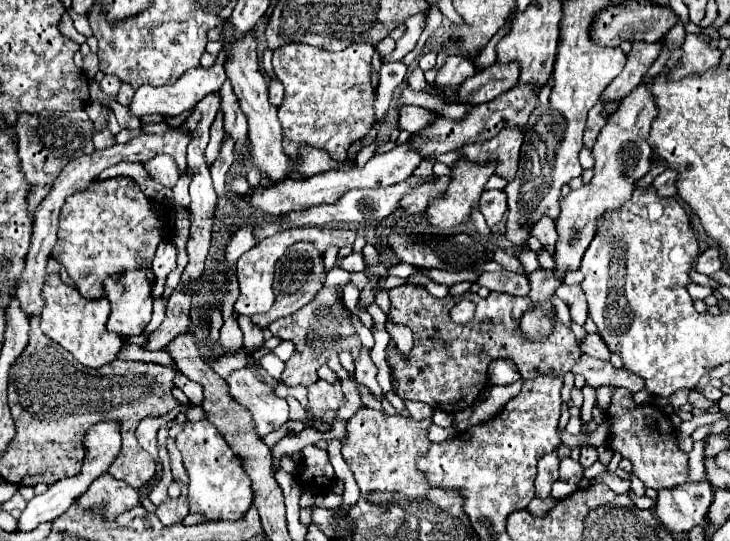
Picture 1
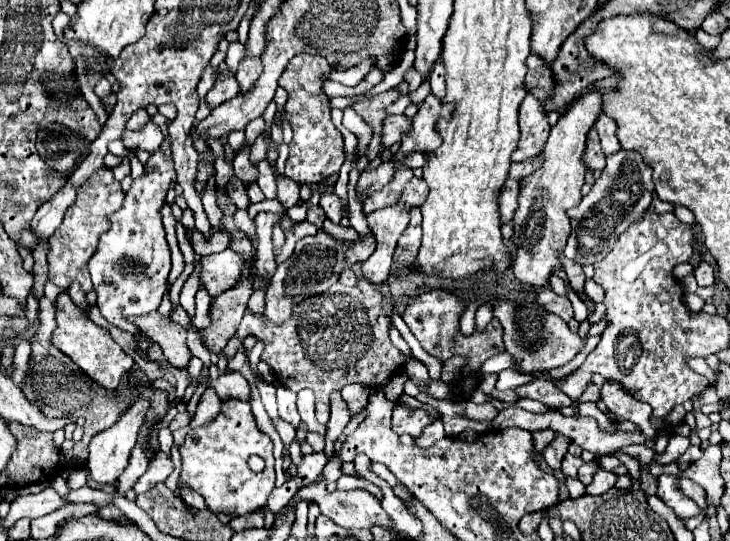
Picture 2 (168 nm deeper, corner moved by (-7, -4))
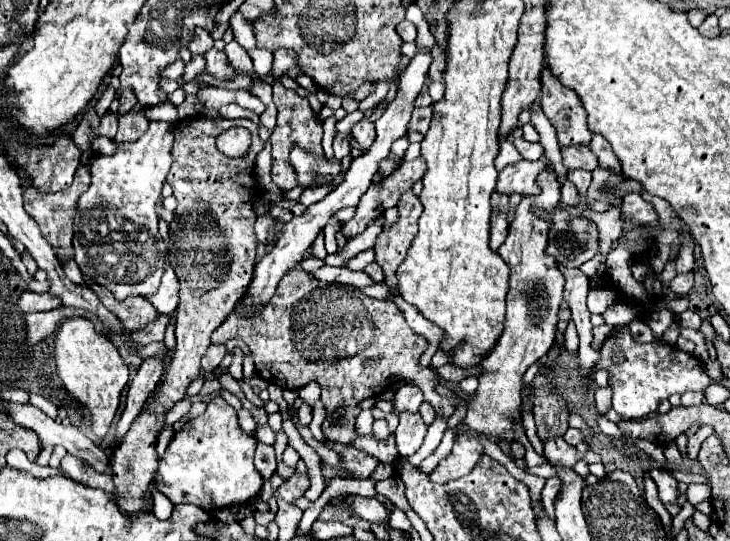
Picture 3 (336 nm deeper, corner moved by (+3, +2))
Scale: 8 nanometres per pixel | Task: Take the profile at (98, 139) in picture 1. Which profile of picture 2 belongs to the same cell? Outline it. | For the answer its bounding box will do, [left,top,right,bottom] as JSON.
[123,122,163,152]

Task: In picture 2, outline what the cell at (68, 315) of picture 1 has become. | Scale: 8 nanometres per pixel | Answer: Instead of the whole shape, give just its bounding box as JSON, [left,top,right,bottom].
[53,292,133,390]

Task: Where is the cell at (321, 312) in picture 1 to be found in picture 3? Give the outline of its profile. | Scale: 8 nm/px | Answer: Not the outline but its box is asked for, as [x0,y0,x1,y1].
[211,266,459,444]

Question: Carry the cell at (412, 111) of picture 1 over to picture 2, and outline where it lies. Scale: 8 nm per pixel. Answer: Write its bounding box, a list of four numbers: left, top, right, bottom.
[383,114,411,148]

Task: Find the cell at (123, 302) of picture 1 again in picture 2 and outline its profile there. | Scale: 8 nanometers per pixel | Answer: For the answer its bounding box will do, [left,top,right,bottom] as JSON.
[89,152,175,332]

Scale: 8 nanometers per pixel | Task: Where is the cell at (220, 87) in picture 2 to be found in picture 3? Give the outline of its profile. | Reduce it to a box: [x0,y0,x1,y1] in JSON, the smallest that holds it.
[205,48,235,80]

